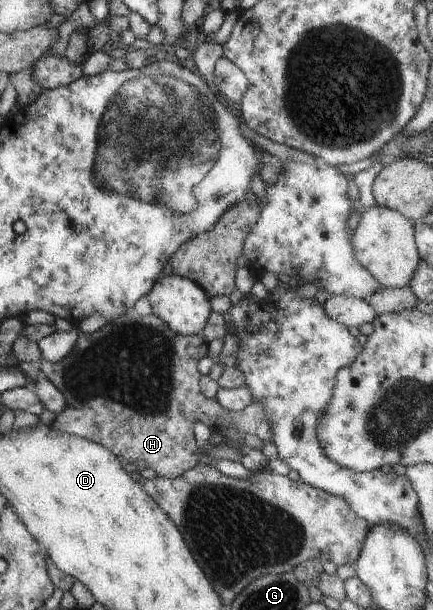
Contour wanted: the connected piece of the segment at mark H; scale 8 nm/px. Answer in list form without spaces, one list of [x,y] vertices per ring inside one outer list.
[[[123,314],[119,315],[117,320],[111,320],[107,322],[105,326],[101,326],[97,332],[93,334],[83,334],[79,331],[79,336],[77,337],[76,343],[73,345],[73,348],[69,351],[69,354],[66,354],[59,362],[50,363],[49,361],[40,360],[40,374],[45,377],[49,382],[53,383],[53,386],[57,387],[57,390],[64,394],[64,399],[67,406],[56,414],[55,419],[50,424],[49,427],[55,429],[56,431],[61,431],[73,436],[78,436],[101,446],[104,446],[109,452],[112,452],[115,455],[115,458],[121,463],[123,470],[125,472],[139,472],[144,468],[150,468],[155,472],[157,477],[167,477],[175,478],[180,474],[183,474],[187,469],[194,467],[196,464],[203,462],[200,452],[198,451],[198,446],[196,445],[194,439],[193,427],[196,422],[203,423],[205,426],[214,429],[227,427],[231,425],[232,427],[237,427],[241,433],[247,433],[249,435],[256,436],[259,440],[262,440],[264,443],[272,442],[272,433],[270,432],[270,424],[265,420],[265,413],[262,412],[262,406],[259,405],[256,401],[253,401],[242,410],[238,411],[228,411],[221,407],[217,403],[216,399],[205,398],[203,393],[200,391],[198,386],[198,380],[201,376],[197,371],[197,361],[200,358],[203,358],[208,355],[207,353],[207,342],[206,340],[199,335],[180,335],[175,334],[172,330],[169,330],[169,327],[157,316],[151,314],[145,316],[133,316],[133,320],[127,320],[123,318]]]

